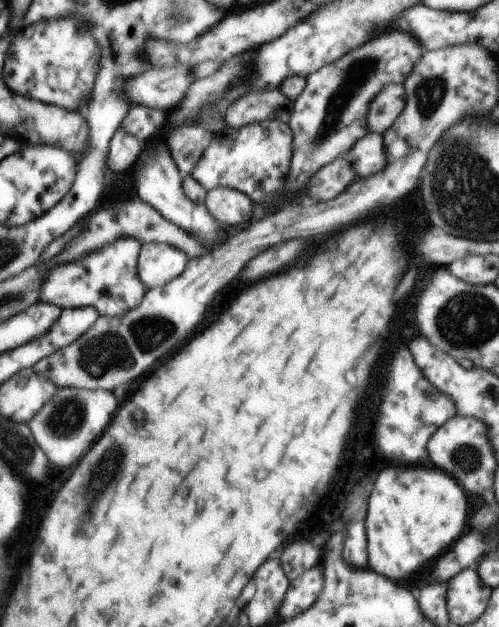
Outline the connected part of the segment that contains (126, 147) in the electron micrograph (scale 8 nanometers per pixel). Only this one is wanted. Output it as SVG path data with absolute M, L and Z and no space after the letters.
M119 126L109 142L107 164L115 174L128 174L131 164L143 150L143 143L123 126Z

